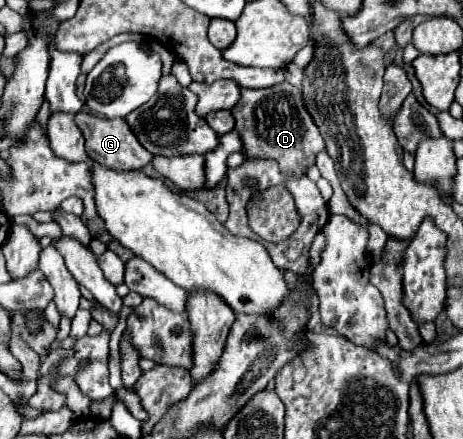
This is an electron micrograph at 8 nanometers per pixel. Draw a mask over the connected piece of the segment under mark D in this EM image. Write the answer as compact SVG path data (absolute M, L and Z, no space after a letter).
M286 81L270 89L242 89L242 97L232 109L232 117L236 119L234 129L242 137L244 157L274 159L282 173L290 173L290 177L304 177L306 169L316 163L316 153L326 151L322 135L306 111L302 91Z

